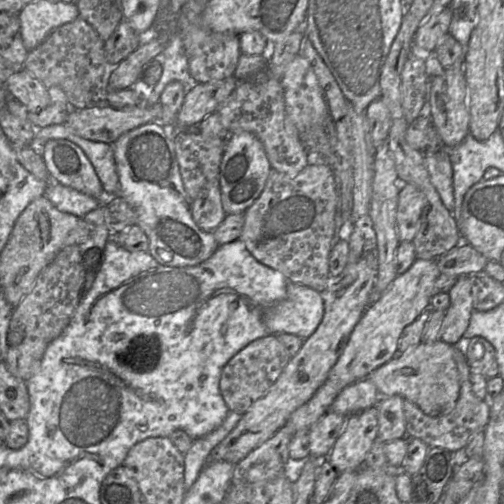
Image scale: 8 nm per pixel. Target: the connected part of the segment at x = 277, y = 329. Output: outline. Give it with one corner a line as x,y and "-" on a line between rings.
289,281
286,297
262,313
263,322
271,334
294,334
303,340
316,331
323,316
322,294
303,284

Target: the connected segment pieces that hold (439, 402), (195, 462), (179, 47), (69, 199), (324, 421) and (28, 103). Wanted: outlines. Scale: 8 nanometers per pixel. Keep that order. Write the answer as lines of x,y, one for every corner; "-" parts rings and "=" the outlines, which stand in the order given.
441,340
409,348
383,366
372,371
366,378
374,383
381,396
399,395
416,404
425,414
436,417
449,413
460,394
460,375
455,361
457,346
=
229,411
217,429
193,441
191,448
184,454
186,491
194,484
199,473
210,460
212,450
234,429
242,415
=
177,27
176,31
171,34
162,53
155,59
160,62
162,73
159,80
153,85
153,93
147,102
148,105
159,103
161,93
171,82
182,83
185,93
196,86
197,82
189,72
188,59
184,52
182,40
177,33
=
50,182
44,196
60,211
79,218
99,206
99,201
57,182
=
328,411
309,430
310,457
327,459
348,417
=
23,68
8,78
5,88
30,112
39,112
51,104
47,88

